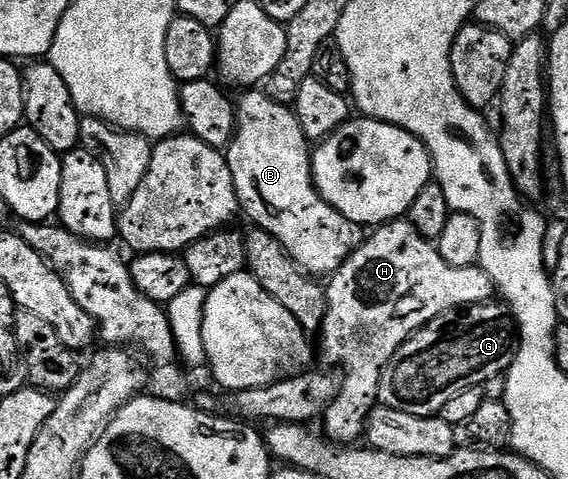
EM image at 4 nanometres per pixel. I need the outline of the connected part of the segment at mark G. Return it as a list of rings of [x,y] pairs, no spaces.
[[[500,301],[448,310],[413,333],[395,352],[379,384],[380,405],[420,418],[440,415],[443,404],[459,396],[459,392],[505,374],[517,355],[518,341],[515,319],[508,305]]]

